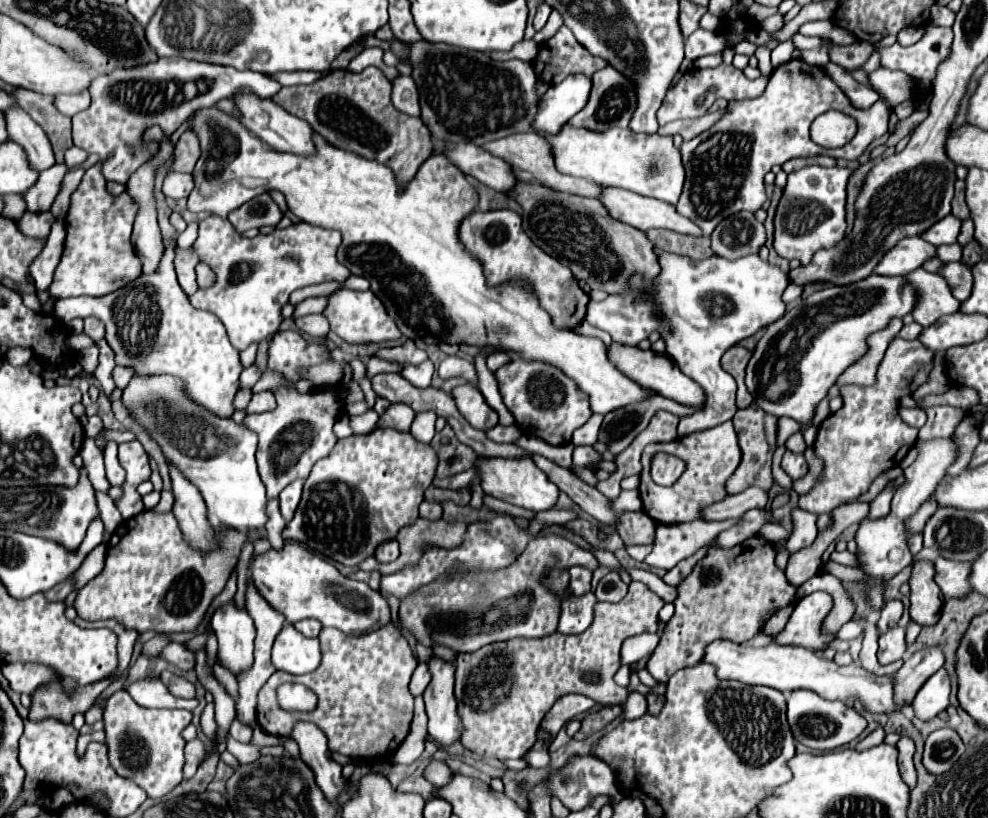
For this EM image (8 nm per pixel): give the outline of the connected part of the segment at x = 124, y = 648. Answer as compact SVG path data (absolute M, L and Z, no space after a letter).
M74 619L74 623L81 628L103 628L110 629L118 635L118 667L122 667L124 671L128 669L130 665L130 659L132 659L132 649L134 649L134 643L138 639L138 635L134 631L126 631L118 621L110 619L110 621L96 621L96 623L88 623L84 619Z

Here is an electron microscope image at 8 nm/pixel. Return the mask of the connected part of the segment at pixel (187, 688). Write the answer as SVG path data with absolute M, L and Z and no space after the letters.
M162 671L160 675L162 683L166 683L168 691L174 695L174 697L180 697L180 699L194 699L194 693L196 693L196 687L186 681L184 677L172 673L172 671Z

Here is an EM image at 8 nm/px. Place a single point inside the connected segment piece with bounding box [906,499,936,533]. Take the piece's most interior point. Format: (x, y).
(918, 520)

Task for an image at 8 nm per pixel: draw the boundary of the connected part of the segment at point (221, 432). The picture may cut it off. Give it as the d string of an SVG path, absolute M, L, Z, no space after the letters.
M136 375L130 379L130 383L124 389L122 405L130 413L130 417L150 435L150 439L160 447L166 461L170 461L190 483L194 483L206 503L208 517L234 527L238 531L246 529L260 529L266 525L266 489L260 481L260 475L256 471L256 445L258 435L250 431L248 427L242 427L242 423L234 423L232 419L218 419L216 415L210 415L204 407L198 407L198 403L190 403L186 395L182 395L182 379L174 379L174 375Z

